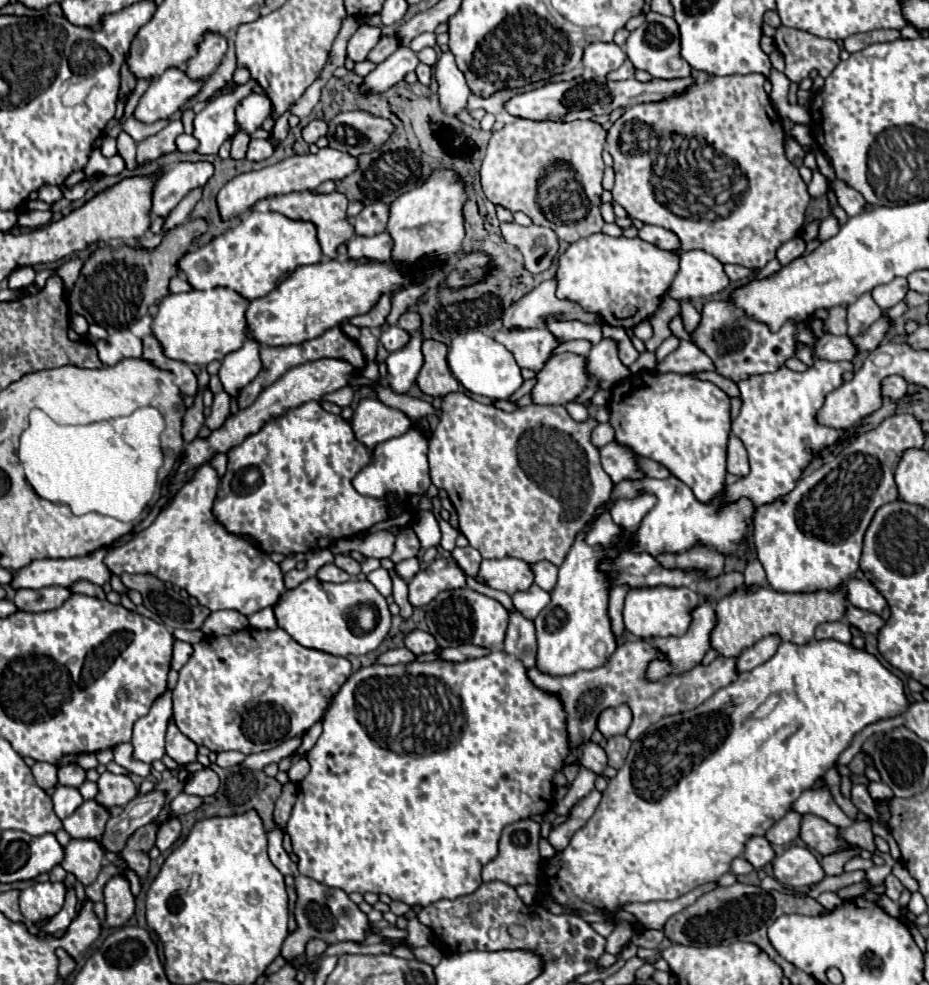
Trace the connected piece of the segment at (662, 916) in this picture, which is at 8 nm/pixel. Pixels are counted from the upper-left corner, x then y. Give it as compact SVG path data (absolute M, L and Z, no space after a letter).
M704 884L704 886L698 886L694 888L692 892L680 896L678 900L672 900L672 902L646 902L646 904L624 904L622 910L630 912L634 918L636 918L636 924L642 928L642 930L664 930L664 924L670 916L674 916L676 912L680 912L682 908L690 906L700 894L708 892L716 888L716 884Z

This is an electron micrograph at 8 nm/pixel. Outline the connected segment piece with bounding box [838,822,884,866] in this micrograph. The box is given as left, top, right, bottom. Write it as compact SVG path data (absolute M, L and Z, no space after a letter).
M854 822L850 828L842 828L838 830L838 838L846 840L848 844L854 844L854 846L860 846L862 850L868 850L872 854L872 862L876 866L884 864L884 860L876 854L876 844L874 844L874 834L870 830L870 824L868 822Z

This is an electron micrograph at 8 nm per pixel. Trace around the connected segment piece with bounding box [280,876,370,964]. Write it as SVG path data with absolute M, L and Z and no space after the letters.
M308 876L296 878L296 892L298 900L294 906L294 918L296 928L288 934L288 938L282 944L280 956L288 964L298 964L306 952L306 944L310 940L324 940L326 944L338 944L338 942L354 942L362 944L370 936L370 920L368 916L348 898L346 892L340 888L326 888L326 884L318 884L316 880L310 880Z

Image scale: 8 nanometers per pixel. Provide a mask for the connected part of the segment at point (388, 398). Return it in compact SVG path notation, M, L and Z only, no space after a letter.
M384 388L384 396L380 398L386 406L392 406L392 408L400 408L404 414L408 414L414 422L422 416L428 416L430 412L432 414L440 414L438 410L434 410L428 402L422 402L418 398L410 398L410 396L404 396L404 394L394 394L392 390L386 390Z

